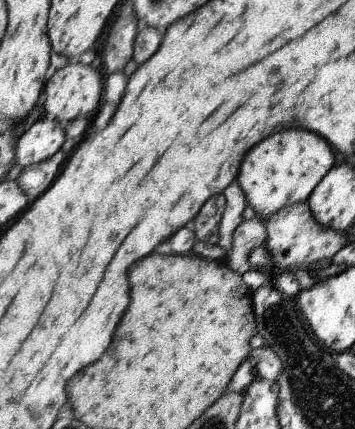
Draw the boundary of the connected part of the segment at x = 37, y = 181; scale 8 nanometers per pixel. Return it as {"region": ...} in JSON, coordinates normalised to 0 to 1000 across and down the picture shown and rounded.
{"region":[[[180,350],[166,352],[169,359],[158,359],[158,368],[141,368],[135,378],[113,378],[113,387],[93,385],[68,389],[56,410],[45,415],[45,424],[62,438],[62,443],[79,443],[79,462],[90,462],[90,471],[124,452],[135,443],[135,434],[158,420],[158,410],[169,406],[180,378],[186,378],[186,354]]]}

